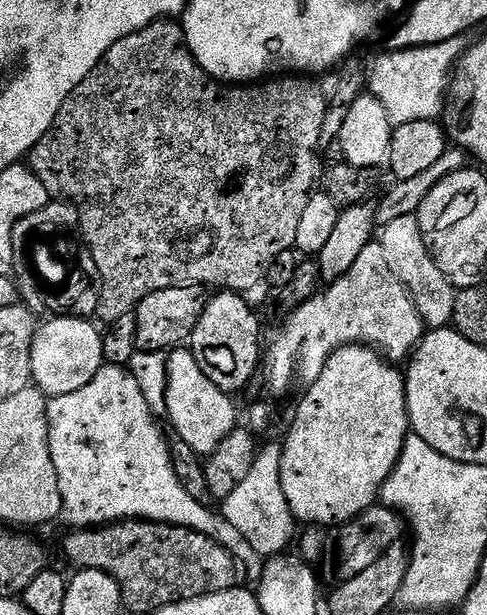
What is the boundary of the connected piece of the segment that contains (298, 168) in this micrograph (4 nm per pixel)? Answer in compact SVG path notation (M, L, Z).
M162 19L153 21L147 27L143 27L139 31L135 31L131 35L127 35L123 39L119 39L119 43L115 43L115 47L111 47L107 51L107 55L103 55L103 59L91 71L91 75L87 75L87 79L83 79L83 83L79 83L79 87L75 87L75 91L71 91L69 98L63 103L63 107L59 111L59 115L55 119L53 126L47 131L47 135L43 135L43 139L39 139L39 143L34 147L28 155L27 165L34 173L37 174L44 187L49 192L50 198L59 201L68 201L70 205L79 211L81 223L79 233L85 236L84 244L93 252L95 259L95 267L99 267L99 275L101 276L101 298L99 299L99 307L96 311L98 318L102 317L105 323L119 319L119 315L127 315L136 310L137 304L143 299L147 299L147 295L155 295L155 291L163 291L171 287L179 287L180 285L199 285L212 288L217 291L232 291L242 295L248 294L248 289L256 287L260 281L264 282L269 276L269 269L275 263L275 259L283 251L293 249L295 246L295 230L299 227L299 222L303 215L303 207L307 207L307 199L309 194L314 192L315 185L313 180L318 180L319 169L317 173L317 157L319 161L320 132L323 126L327 100L320 84L316 80L310 79L305 75L281 75L276 79L265 79L260 83L249 83L244 87L234 87L229 83L222 83L208 77L199 67L199 63L193 58L193 53L189 46L185 43L185 30L176 20Z

